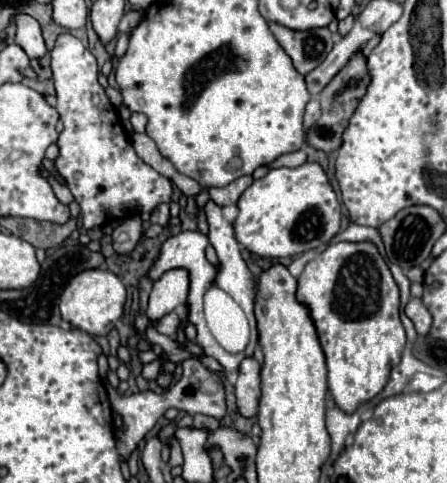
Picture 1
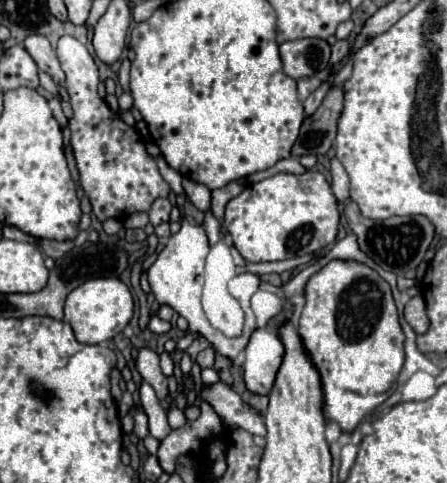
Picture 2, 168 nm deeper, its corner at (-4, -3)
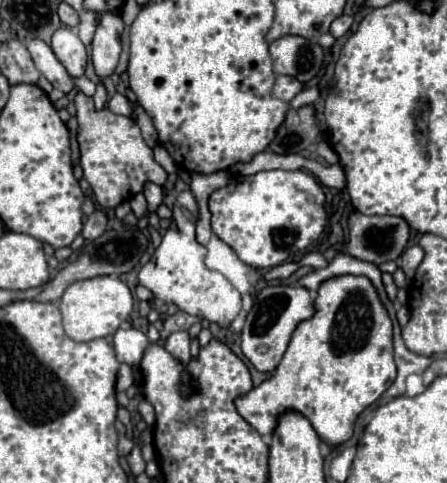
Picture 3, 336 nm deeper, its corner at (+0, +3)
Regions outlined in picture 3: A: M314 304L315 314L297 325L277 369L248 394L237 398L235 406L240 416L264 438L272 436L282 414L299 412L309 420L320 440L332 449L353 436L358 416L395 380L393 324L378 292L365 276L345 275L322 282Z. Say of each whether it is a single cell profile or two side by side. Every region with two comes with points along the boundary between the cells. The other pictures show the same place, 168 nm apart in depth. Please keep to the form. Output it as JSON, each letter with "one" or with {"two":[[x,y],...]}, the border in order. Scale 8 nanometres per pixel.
{"A":"one"}

